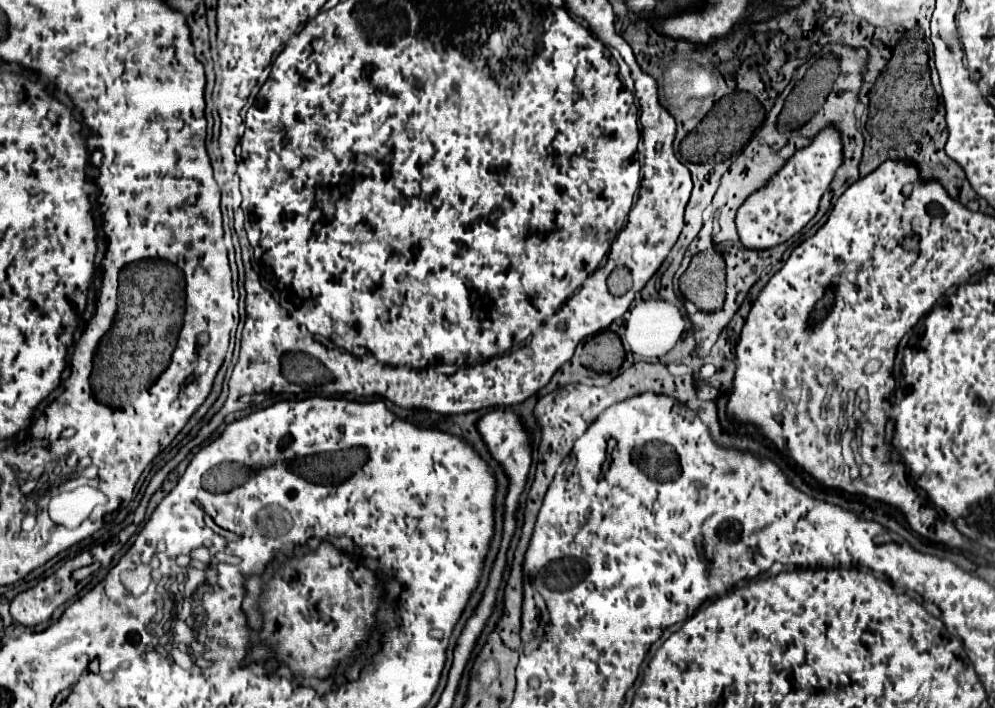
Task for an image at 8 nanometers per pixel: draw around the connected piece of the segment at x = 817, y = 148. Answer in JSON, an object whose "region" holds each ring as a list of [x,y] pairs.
{"region":[[[826,125],[810,145],[798,149],[784,167],[774,173],[766,185],[754,191],[736,213],[736,229],[740,243],[746,249],[772,249],[776,245],[786,243],[796,233],[800,233],[818,213],[818,205],[826,189],[830,187],[836,171],[844,163],[844,141],[842,133],[836,125]]]}

